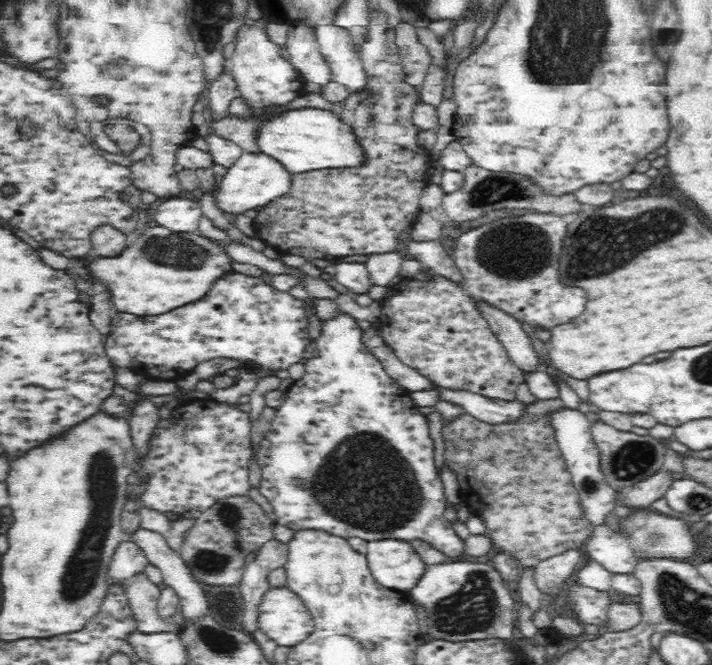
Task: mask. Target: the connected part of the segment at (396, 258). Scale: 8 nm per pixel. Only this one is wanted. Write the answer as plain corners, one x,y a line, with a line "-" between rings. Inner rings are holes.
402,251
380,252
368,254
361,265
366,269
371,285
388,287
392,278
398,276
402,259

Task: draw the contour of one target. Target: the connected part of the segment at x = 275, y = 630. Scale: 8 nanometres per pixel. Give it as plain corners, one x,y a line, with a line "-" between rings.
286,587
268,589
262,595
256,624
277,646
287,647
302,643
315,627
303,602

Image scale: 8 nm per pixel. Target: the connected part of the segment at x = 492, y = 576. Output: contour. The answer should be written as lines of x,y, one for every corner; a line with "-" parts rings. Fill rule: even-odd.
446,560
442,564
427,565
420,582
407,594
412,594
410,599
423,606
431,638
452,641
486,637
510,639
518,615
508,589
510,587
502,583
493,563

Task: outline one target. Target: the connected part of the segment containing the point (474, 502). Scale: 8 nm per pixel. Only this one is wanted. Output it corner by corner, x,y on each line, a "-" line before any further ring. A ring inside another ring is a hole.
559,397
549,399
537,399
530,404
521,404
520,414
514,419
508,419
507,422
499,423
487,423
474,418
468,414
462,412
451,417
444,417
440,422
440,438
444,442
444,452
442,452
442,466
456,478
458,482
458,492
460,493
460,502
468,506
468,514
472,515
472,518
480,518
480,526
484,526
484,536
490,538
492,544
496,544
501,551
509,553
521,564
536,566
539,562
546,560
547,558
559,555
567,548
576,547
580,548
583,544
583,540
588,536
588,533
592,530
593,525
584,520
581,516
581,508
579,507
578,495
576,495
576,489
570,484
570,478
568,478
568,471
565,469
564,459
561,457
561,450
557,445
555,437
555,427
552,426
551,419
556,412
562,412
565,410
564,403

